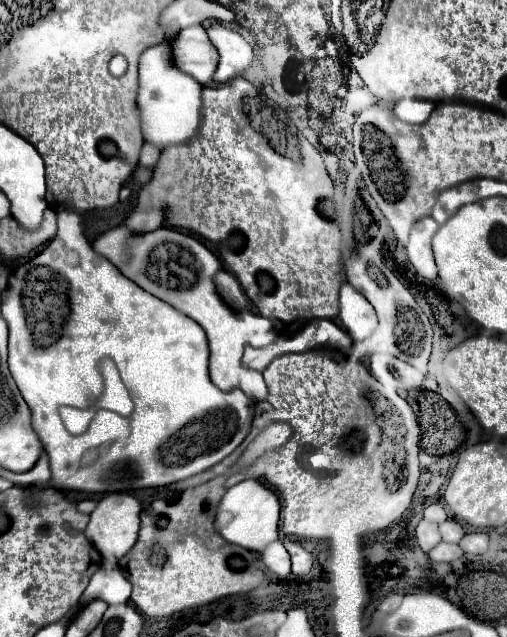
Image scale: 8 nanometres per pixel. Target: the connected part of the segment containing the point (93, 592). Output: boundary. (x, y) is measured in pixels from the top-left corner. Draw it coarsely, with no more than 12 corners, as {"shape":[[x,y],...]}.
{"shape":[[98,569],[80,605],[128,603],[130,581],[120,569]]}

